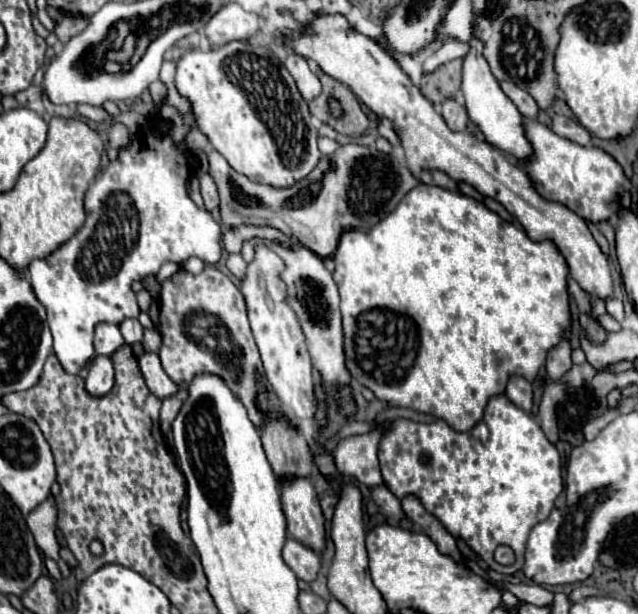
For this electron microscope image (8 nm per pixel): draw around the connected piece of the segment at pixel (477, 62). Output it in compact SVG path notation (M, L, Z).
M473 32L469 38L469 52L463 58L463 86L461 86L461 90L463 90L467 114L479 126L479 130L485 134L489 144L497 146L499 150L503 150L515 158L525 158L531 154L531 144L523 132L523 116L519 114L515 104L503 94L499 82L493 78L489 64L483 56L483 48L485 48L485 42L481 38L477 38Z

